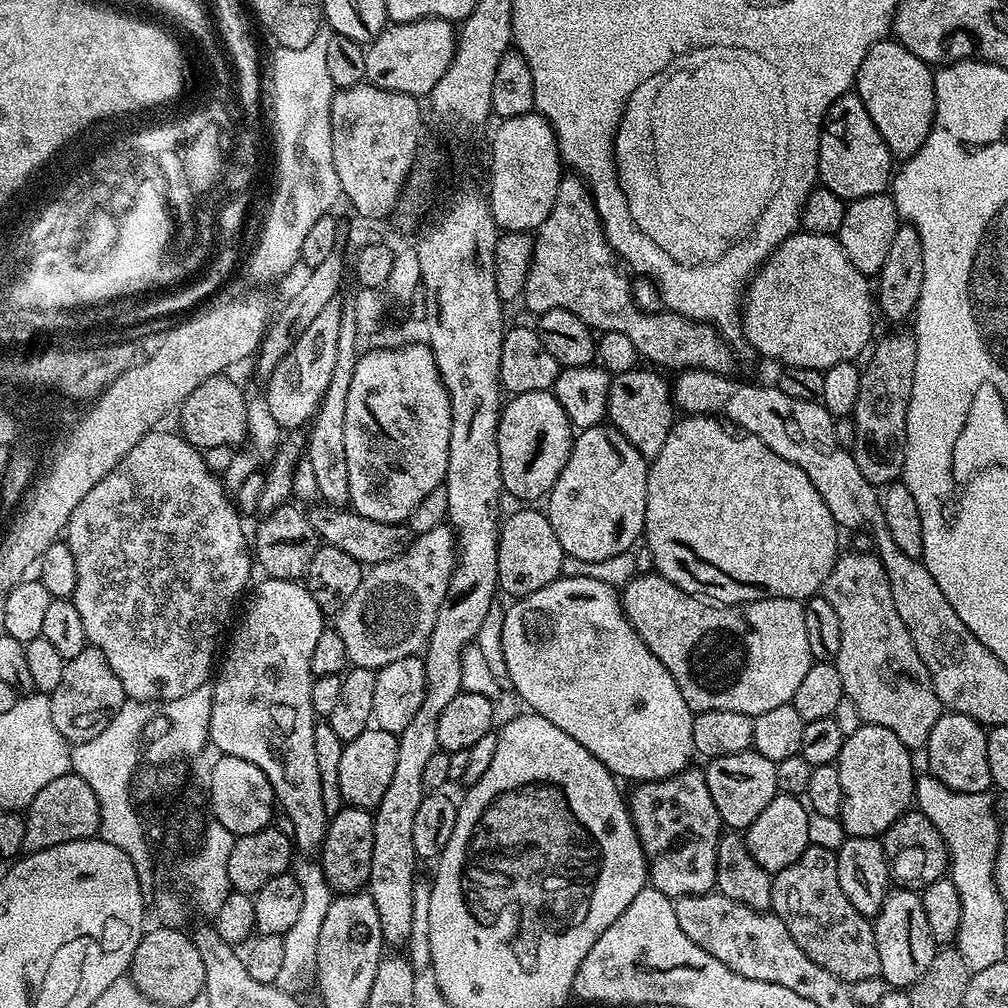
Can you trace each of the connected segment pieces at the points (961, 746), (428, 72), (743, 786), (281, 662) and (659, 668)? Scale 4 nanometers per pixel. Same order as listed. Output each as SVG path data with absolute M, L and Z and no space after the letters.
M945 711L934 722L934 730L930 730L926 753L928 752L927 771L938 782L942 782L950 790L966 794L987 793L993 787L990 778L990 762L986 754L988 734L985 725L970 718L966 714Z
M426 18L405 24L389 23L388 27L367 45L364 53L366 58L364 75L367 83L391 92L405 92L417 98L427 97L434 90L434 86L438 86L438 78L442 78L442 74L446 74L446 70L454 58L457 35L457 29L450 20Z
M749 750L738 754L713 756L703 769L706 786L710 786L710 798L718 806L721 821L729 829L747 830L766 810L766 806L778 795L776 791L776 762L763 757L758 751Z
M271 578L261 581L256 589L251 589L252 597L251 592L247 597L248 609L240 625L233 630L228 649L225 652L223 649L215 677L216 685L214 680L210 688L213 710L210 713L209 741L212 748L217 748L217 753L254 762L254 766L266 774L275 803L284 807L283 815L294 824L292 838L295 847L308 854L311 848L316 850L323 845L330 819L326 806L322 806L322 778L318 778L318 762L314 755L314 730L318 717L310 702L314 679L310 670L310 654L314 654L318 637L326 631L326 614L303 583Z
M579 574L568 575L561 575L559 580L542 586L542 590L538 590L534 594L519 597L515 602L509 603L512 605L506 608L503 613L502 653L506 660L506 669L509 670L510 682L512 683L511 691L517 692L524 699L524 704L528 707L525 709L546 718L546 722L554 722L554 726L558 726L558 730L562 730L562 734L570 734L570 738L574 738L574 742L586 746L586 750L590 750L590 754L594 754L594 758L598 758L598 762L602 762L602 766L606 766L612 771L612 775L621 781L661 780L684 771L693 763L694 730L692 729L692 717L694 713L692 707L686 702L686 698L682 698L682 690L678 690L678 682L674 682L670 670L666 670L666 666L662 666L662 662L658 662L658 658L654 658L654 654L646 646L646 642L642 642L642 638L638 638L638 634L624 617L621 593L612 584L596 577Z

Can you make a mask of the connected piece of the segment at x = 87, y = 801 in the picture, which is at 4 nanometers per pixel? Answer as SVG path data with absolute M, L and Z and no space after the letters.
M73 772L54 778L24 810L24 852L41 852L68 841L93 839L100 831L100 820L100 807L94 790L82 778Z

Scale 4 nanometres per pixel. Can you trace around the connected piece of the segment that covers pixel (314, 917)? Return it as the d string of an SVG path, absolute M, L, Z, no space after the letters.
M300 856L293 861L292 875L301 887L302 903L298 910L298 917L293 926L283 935L283 945L285 953L282 954L281 972L278 973L276 985L281 989L290 992L296 992L300 986L309 984L313 981L316 973L316 946L320 935L321 927L325 915L334 899L334 893L329 885L328 879L325 878L324 868L319 861L312 860L309 857Z

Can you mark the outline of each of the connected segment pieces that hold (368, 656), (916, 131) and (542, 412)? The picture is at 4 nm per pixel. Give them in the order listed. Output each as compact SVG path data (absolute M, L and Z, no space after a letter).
M439 526L417 535L409 548L396 558L390 558L390 562L373 564L361 575L358 590L346 598L334 616L334 630L338 638L342 638L342 646L346 646L349 665L379 670L382 666L390 666L390 662L398 662L398 658L417 655L427 645L434 630L434 618L438 618L438 606L442 606L442 598L446 598L457 551L455 532L451 527Z
M885 38L878 41L874 46L870 46L866 58L862 58L862 66L856 75L854 92L866 106L878 134L886 142L886 146L891 150L893 157L907 158L913 156L926 142L932 129L932 119L936 109L933 75L933 69L925 60L910 54L910 50L906 50L894 38Z
M527 392L512 396L501 407L500 425L496 431L496 441L500 451L500 477L504 483L503 491L512 496L517 496L520 502L536 502L539 498L547 497L551 492L554 482L558 482L558 474L562 466L566 466L566 458L570 458L574 429L572 423L566 418L566 410L562 410L562 402L558 402L556 393Z

